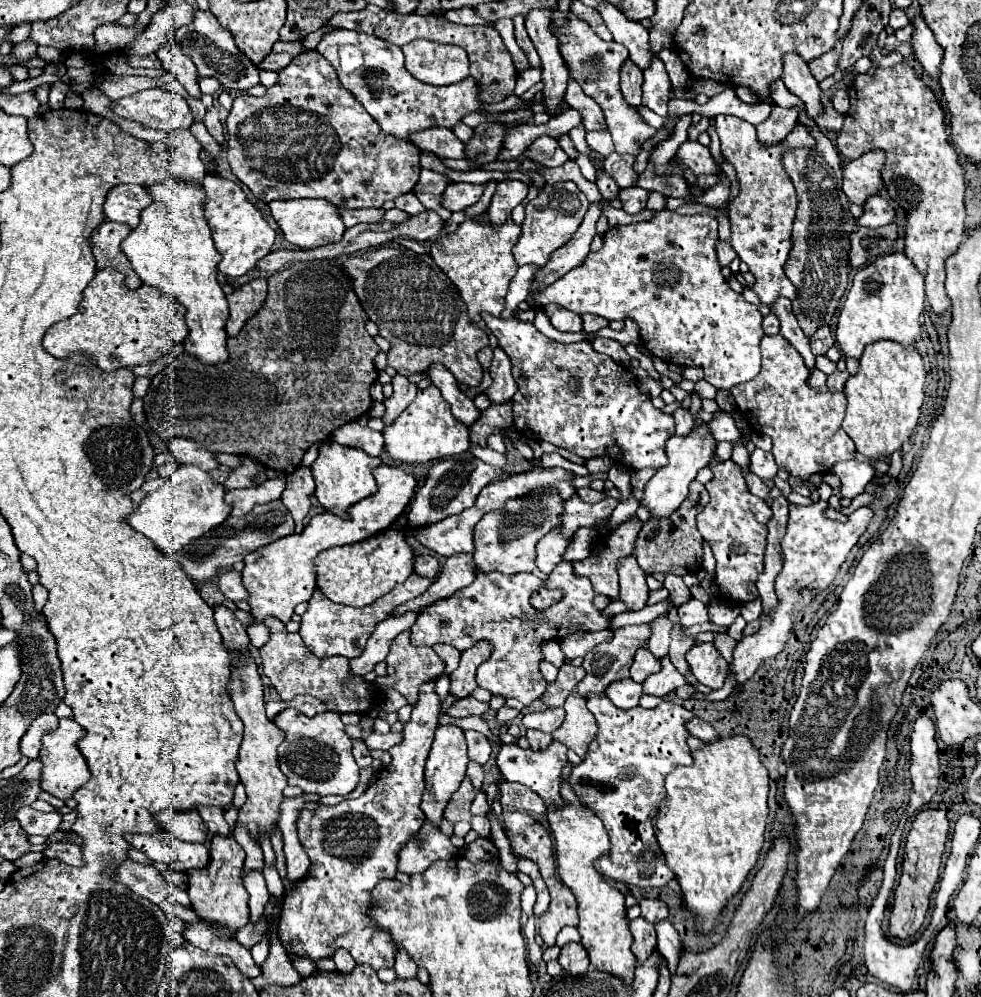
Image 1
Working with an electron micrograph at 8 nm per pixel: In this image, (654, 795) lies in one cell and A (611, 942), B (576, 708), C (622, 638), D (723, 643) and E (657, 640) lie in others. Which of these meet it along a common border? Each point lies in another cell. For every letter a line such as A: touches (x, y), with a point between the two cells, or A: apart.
A: touches (599, 820)
B: touches (596, 724)
C: touches (594, 693)
D: apart
E: apart

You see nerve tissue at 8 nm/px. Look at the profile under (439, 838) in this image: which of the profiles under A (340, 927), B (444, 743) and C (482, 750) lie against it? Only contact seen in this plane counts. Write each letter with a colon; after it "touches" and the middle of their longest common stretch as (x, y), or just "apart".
A: touches (405, 844)
B: touches (433, 821)
C: apart

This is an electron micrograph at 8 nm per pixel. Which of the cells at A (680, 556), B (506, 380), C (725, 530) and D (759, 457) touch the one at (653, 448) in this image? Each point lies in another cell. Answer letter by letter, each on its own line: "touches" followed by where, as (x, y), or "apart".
A: apart
B: touches (511, 369)
C: apart
D: apart

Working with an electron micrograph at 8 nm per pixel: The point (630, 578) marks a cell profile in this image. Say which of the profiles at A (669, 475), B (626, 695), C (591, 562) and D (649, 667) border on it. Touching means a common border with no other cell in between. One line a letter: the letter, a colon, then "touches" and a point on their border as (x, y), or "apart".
A: apart
B: apart
C: touches (618, 574)
D: apart

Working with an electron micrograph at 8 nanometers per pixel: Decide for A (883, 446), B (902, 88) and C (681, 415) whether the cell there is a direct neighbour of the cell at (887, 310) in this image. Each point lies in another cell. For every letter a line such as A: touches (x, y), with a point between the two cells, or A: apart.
A: touches (885, 340)
B: touches (920, 275)
C: apart

